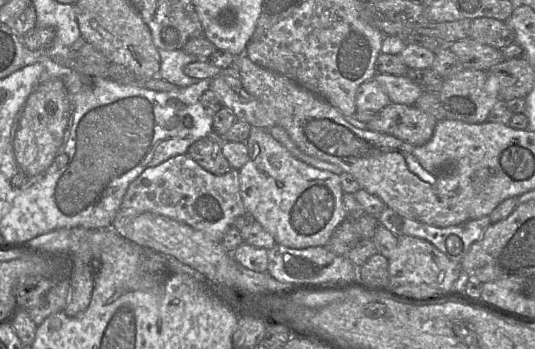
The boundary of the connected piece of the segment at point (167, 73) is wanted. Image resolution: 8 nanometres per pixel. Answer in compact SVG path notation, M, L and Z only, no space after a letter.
M159 49L160 71L159 77L173 83L179 88L187 87L198 82L198 79L185 74L184 68L191 62L199 61L195 56L178 50Z

